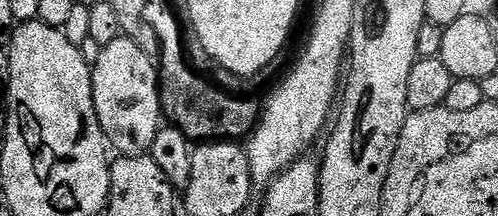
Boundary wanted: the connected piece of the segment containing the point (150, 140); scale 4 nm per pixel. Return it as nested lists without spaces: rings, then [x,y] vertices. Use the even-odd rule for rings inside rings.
[[[122,35],[115,43],[101,46],[99,63],[91,68],[93,102],[106,141],[118,154],[126,157],[148,154],[155,143],[155,135],[163,128],[159,69],[154,58],[143,55],[130,37]]]

